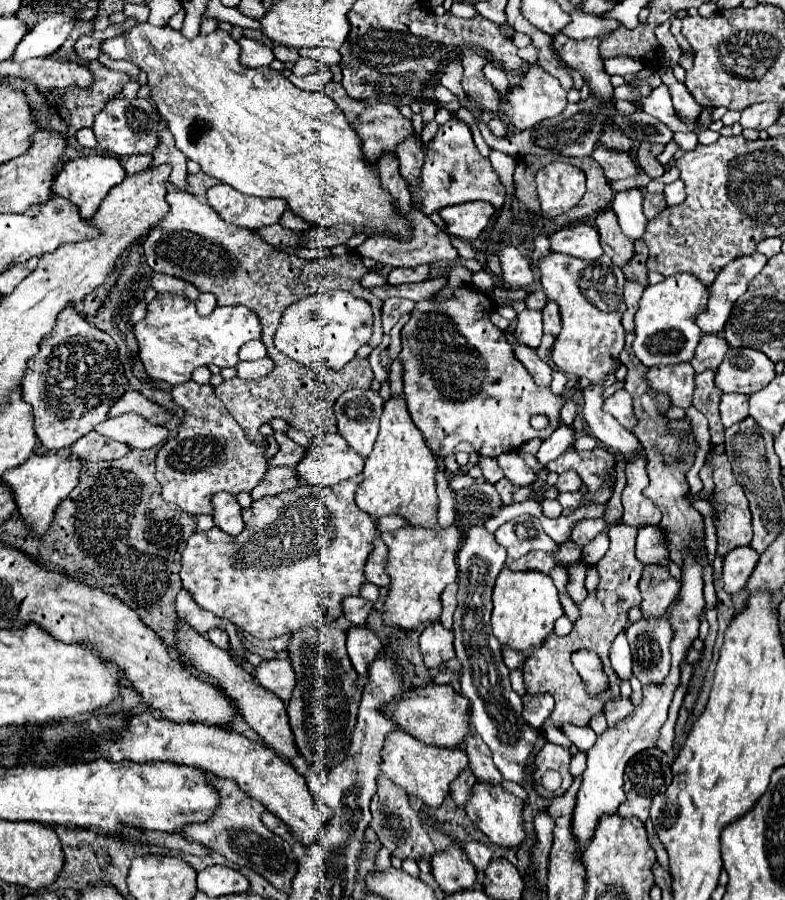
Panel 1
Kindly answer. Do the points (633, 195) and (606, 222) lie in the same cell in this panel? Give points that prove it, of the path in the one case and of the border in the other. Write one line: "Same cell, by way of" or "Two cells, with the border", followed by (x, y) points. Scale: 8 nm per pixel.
Two cells, with the border (611, 207), (611, 209), (616, 213), (618, 224), (620, 225), (620, 228), (622, 229), (624, 236), (627, 236), (628, 240), (631, 240), (634, 243)

